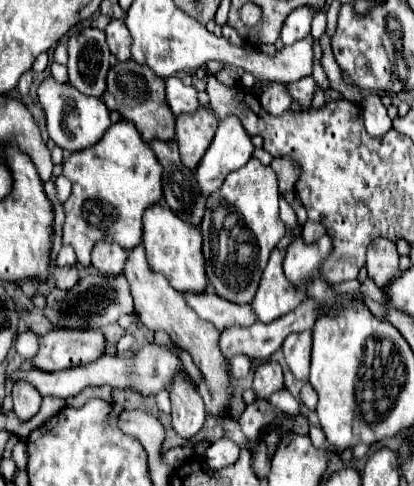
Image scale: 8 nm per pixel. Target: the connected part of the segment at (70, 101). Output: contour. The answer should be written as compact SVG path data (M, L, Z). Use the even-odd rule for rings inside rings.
M46 78L38 88L38 98L46 110L48 136L54 140L56 146L64 150L78 152L94 146L112 124L110 110L106 108L106 104L98 98L82 96L82 92L78 92L72 84L60 84L54 78Z

